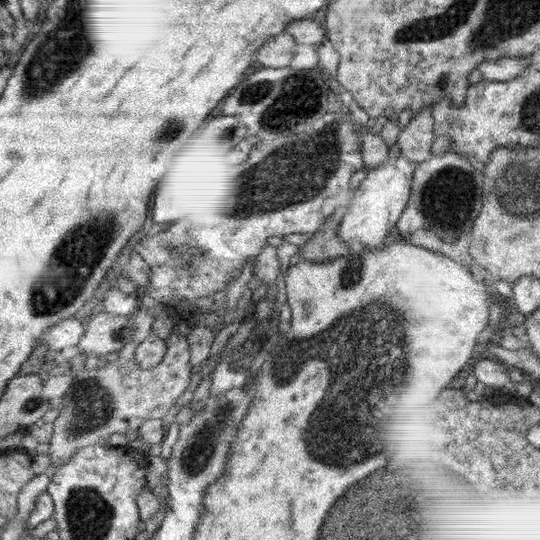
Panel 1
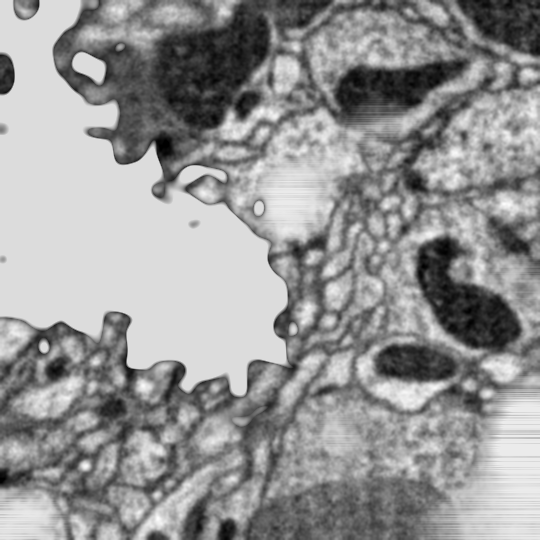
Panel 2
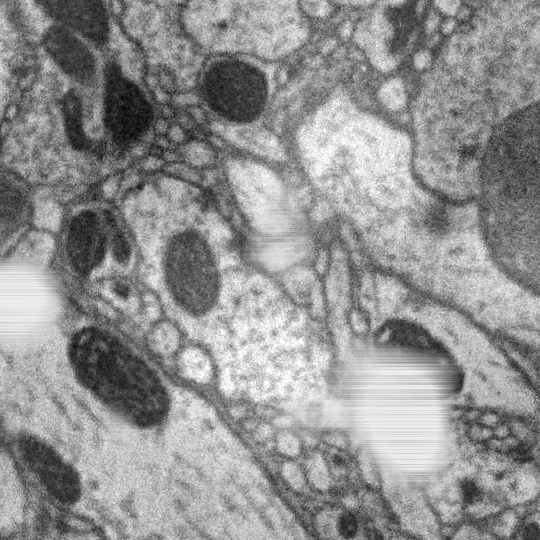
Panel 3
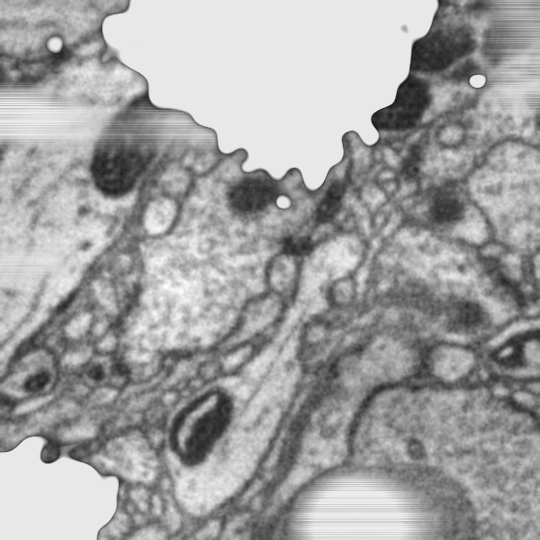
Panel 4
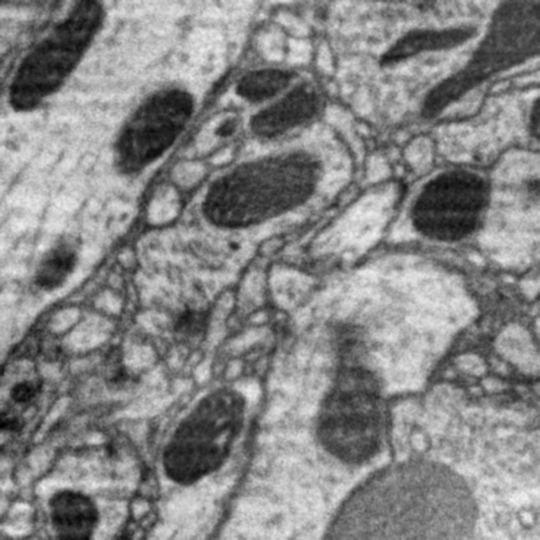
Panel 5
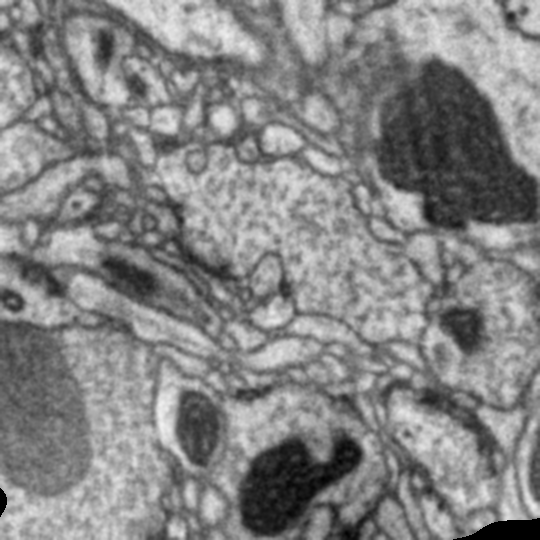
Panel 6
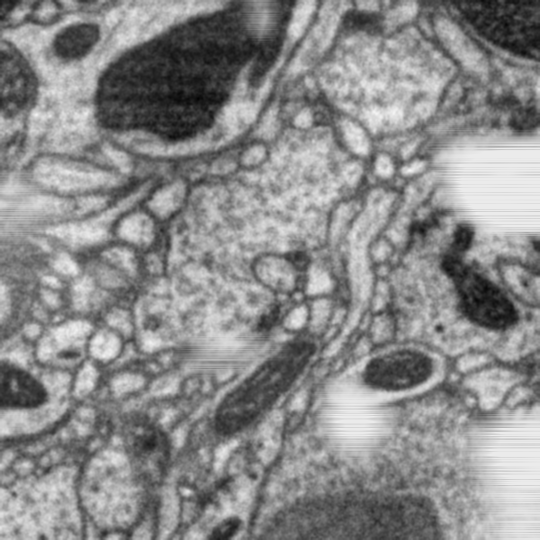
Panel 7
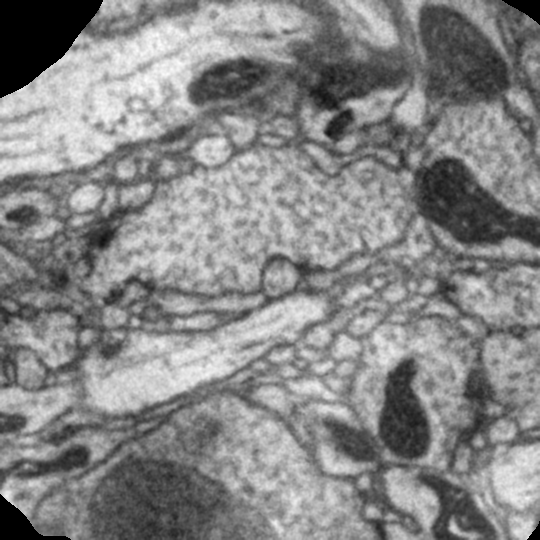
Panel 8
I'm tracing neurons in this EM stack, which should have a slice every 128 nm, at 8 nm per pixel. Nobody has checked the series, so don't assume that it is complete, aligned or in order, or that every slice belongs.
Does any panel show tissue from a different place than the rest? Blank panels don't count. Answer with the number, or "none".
none

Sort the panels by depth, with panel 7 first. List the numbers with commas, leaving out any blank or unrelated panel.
7, 6, 2, 8, 4, 3, 5, 1

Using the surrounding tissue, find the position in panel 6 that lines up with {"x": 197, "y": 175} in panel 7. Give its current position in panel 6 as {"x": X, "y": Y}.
{"x": 342, "y": 178}

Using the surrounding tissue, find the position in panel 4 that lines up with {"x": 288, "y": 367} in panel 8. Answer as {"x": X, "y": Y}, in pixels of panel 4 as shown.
{"x": 341, "y": 334}

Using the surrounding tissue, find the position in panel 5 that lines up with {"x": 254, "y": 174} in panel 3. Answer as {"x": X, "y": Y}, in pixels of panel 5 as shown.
{"x": 360, "y": 237}

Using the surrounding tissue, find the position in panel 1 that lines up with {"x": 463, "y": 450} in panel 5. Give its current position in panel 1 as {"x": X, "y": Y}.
{"x": 469, "y": 453}

